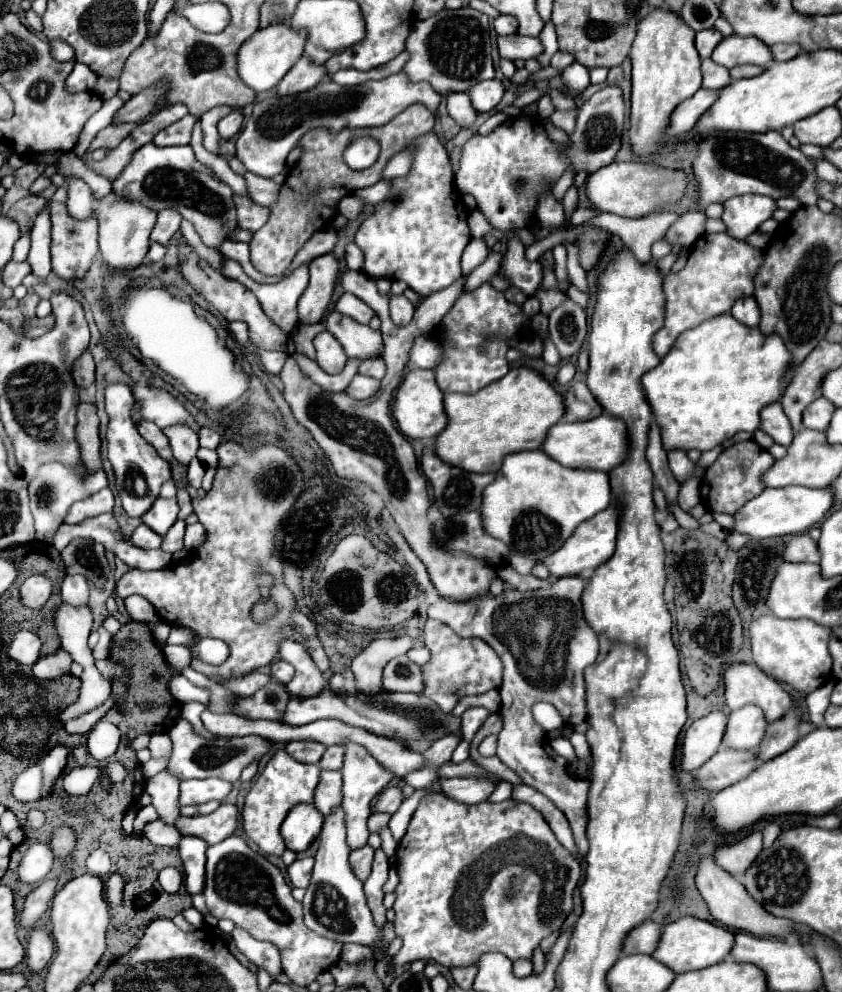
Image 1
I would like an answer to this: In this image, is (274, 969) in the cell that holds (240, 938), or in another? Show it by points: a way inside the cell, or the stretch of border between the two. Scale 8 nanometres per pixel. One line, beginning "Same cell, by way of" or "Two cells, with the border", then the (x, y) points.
Same cell, by way of (242, 939), (262, 945), (271, 952)

